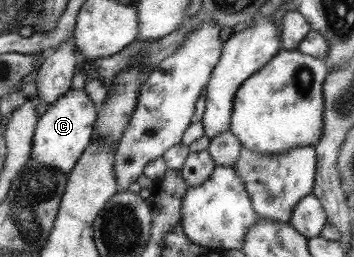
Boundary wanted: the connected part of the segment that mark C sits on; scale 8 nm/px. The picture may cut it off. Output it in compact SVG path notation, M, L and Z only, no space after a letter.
M85 89L69 90L57 101L50 103L38 119L32 139L30 159L54 167L61 173L71 173L84 151L93 142L93 132L99 113Z

